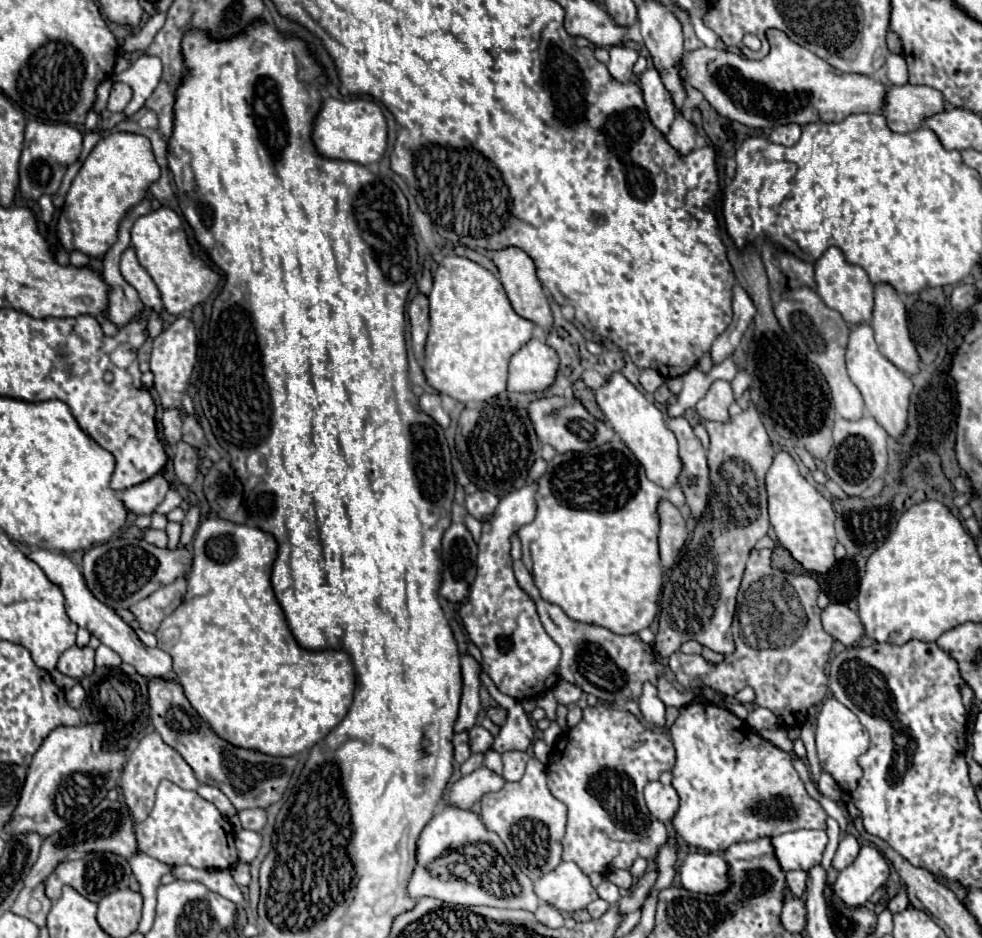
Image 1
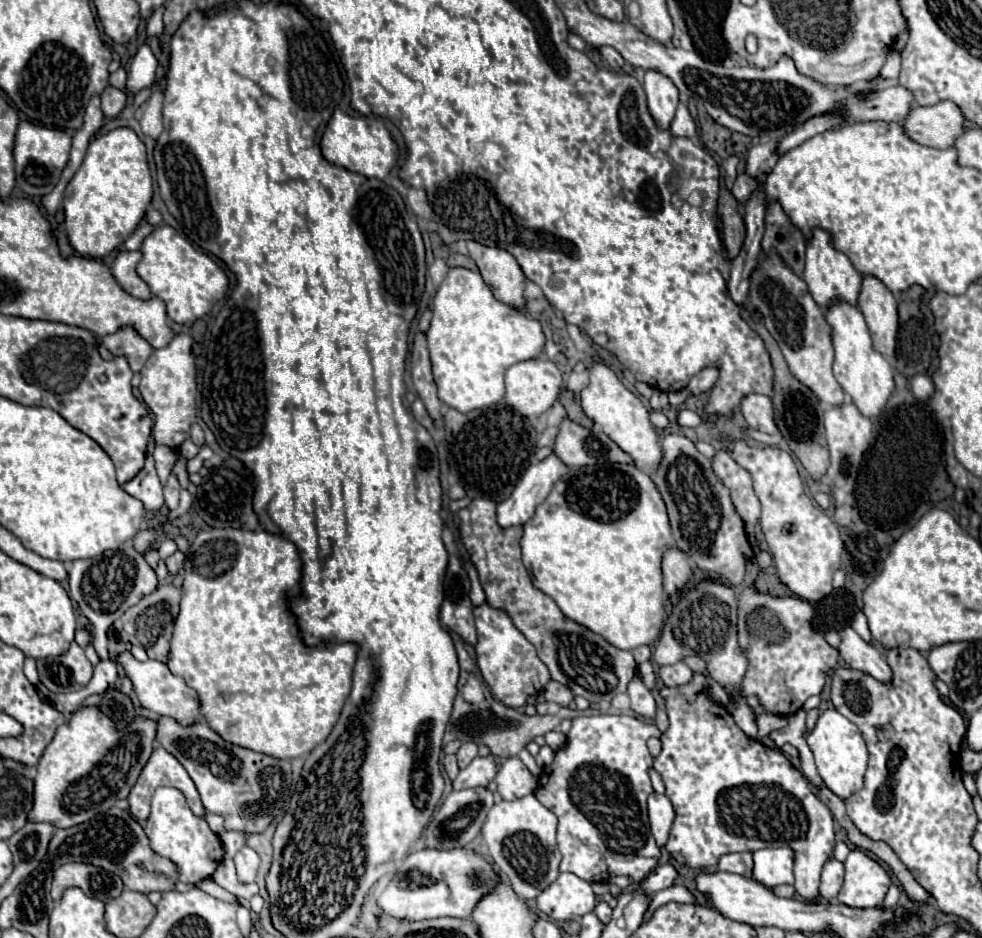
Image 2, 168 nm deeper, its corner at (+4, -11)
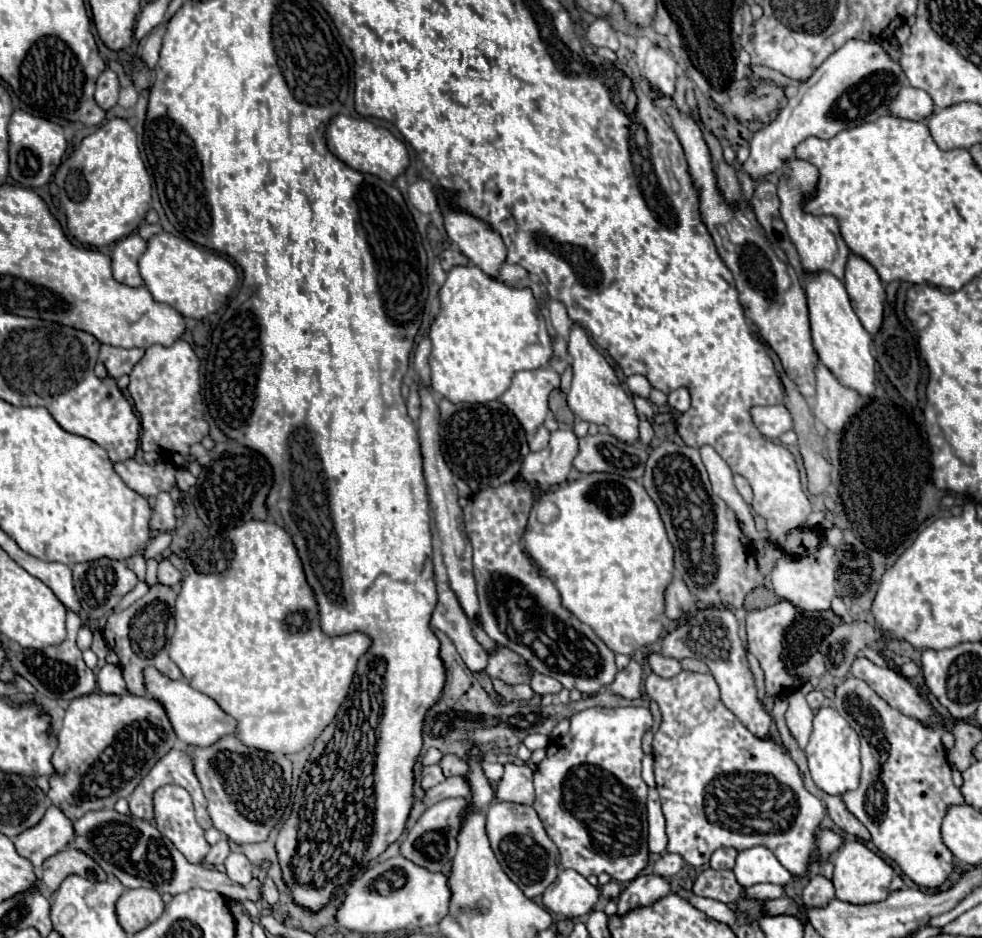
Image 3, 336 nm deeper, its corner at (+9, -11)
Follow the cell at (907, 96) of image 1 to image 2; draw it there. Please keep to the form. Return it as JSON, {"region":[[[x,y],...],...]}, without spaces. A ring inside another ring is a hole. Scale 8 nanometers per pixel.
{"region":[[[943,101],[933,107],[913,107],[905,119],[909,137],[935,149],[953,147],[965,129],[965,117],[953,101]]]}

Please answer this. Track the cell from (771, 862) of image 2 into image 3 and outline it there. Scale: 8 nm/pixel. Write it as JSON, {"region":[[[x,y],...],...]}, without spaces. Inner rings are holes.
{"region":[[[752,847],[740,851],[736,857],[736,867],[732,871],[738,883],[744,887],[756,883],[786,885],[792,879],[792,875],[782,867],[782,863],[778,863],[776,855],[772,851],[766,851],[766,847]]]}

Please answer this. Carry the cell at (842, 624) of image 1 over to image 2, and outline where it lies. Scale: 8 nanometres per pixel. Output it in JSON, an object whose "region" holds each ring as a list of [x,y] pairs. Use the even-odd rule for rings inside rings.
{"region":[[[845,627],[841,631],[841,639],[843,641],[841,641],[839,653],[851,669],[863,671],[875,677],[879,683],[891,683],[893,673],[883,653],[879,653],[873,645],[865,643],[851,627]]]}

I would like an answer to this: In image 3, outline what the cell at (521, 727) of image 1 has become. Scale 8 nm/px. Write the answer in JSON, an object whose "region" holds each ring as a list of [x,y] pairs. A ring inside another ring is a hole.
{"region":[[[458,775],[458,777],[450,777],[446,781],[442,781],[440,785],[432,787],[426,791],[426,805],[434,805],[446,797],[468,797],[470,791],[470,781],[466,779],[466,775]]]}

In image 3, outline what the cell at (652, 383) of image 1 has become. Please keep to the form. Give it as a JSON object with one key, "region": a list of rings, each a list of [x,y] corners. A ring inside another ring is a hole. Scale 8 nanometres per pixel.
{"region":[[[632,375],[632,377],[628,377],[626,379],[626,385],[628,385],[628,389],[634,393],[634,395],[640,395],[640,397],[644,397],[644,399],[648,399],[648,395],[650,395],[650,383],[648,383],[648,379],[644,377],[644,375]]]}

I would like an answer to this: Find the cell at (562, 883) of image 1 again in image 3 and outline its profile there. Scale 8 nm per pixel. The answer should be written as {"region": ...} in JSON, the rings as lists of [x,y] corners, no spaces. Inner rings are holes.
{"region":[[[566,869],[560,871],[558,879],[544,891],[542,903],[548,911],[556,915],[576,919],[592,911],[598,895],[598,889],[592,887],[580,873]]]}

